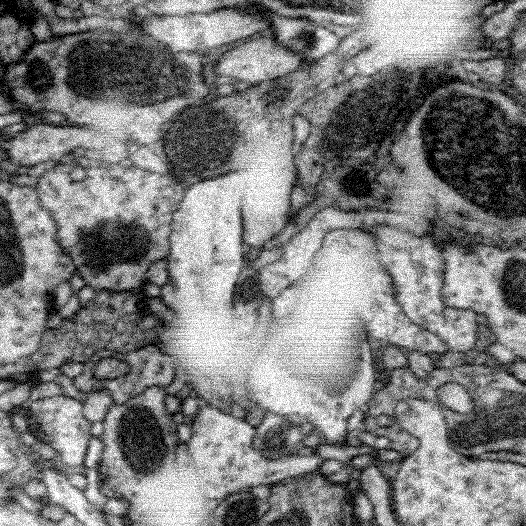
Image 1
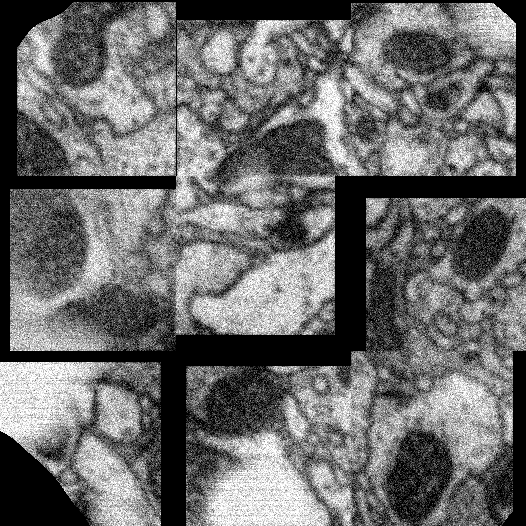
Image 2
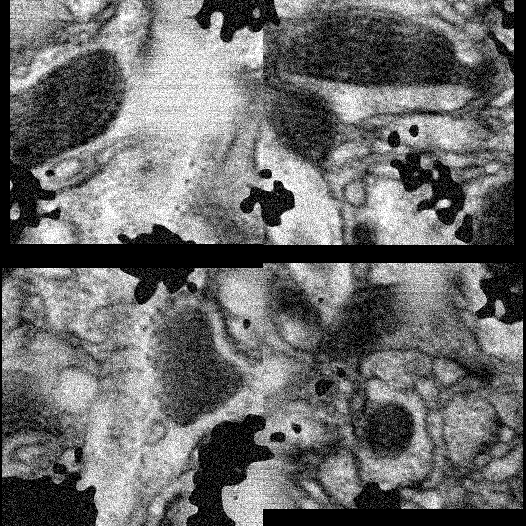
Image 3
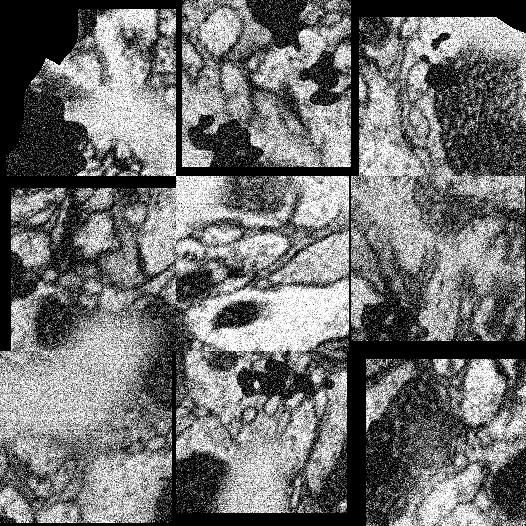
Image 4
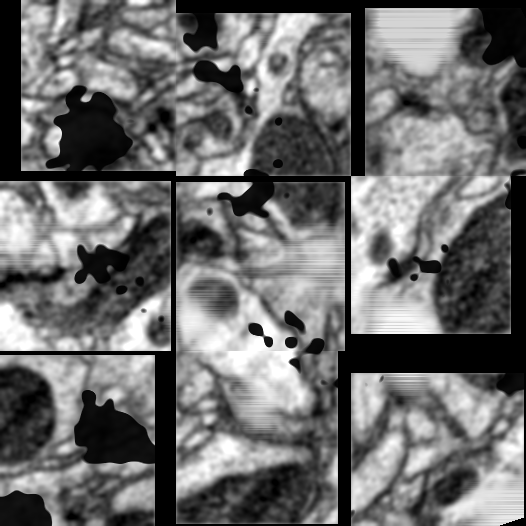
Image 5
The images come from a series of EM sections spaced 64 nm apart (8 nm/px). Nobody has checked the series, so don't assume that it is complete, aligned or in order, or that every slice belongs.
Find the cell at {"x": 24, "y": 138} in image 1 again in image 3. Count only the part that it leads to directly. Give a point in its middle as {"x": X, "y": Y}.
{"x": 460, "y": 135}

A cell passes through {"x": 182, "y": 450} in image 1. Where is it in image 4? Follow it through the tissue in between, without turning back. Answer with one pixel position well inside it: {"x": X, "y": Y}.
{"x": 30, "y": 247}

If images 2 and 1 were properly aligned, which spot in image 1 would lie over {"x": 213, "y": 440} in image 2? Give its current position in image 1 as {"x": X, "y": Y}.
{"x": 189, "y": 104}

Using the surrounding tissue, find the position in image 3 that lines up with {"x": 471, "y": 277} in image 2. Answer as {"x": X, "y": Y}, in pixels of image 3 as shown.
{"x": 403, "y": 408}

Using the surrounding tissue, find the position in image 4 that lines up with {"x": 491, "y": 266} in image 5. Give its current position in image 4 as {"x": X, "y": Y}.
{"x": 480, "y": 125}

